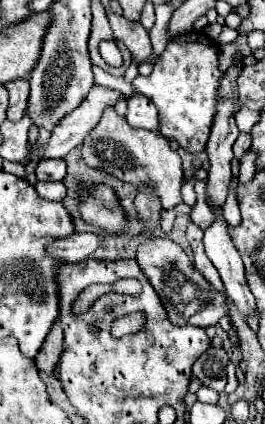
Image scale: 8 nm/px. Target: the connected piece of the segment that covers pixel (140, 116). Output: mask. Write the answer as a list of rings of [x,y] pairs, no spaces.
[[[135,93],[135,101],[131,101],[131,119],[127,119],[127,123],[137,129],[157,131],[159,121],[157,121],[155,105],[145,95]]]

